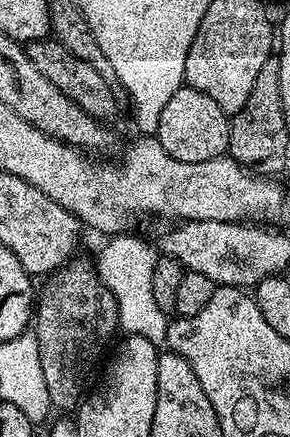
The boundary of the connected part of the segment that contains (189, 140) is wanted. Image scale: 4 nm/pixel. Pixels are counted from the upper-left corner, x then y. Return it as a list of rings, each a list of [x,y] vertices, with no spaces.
[[[183,85],[171,97],[171,101],[167,101],[167,105],[163,105],[163,113],[159,117],[159,129],[155,138],[163,145],[165,152],[171,157],[175,157],[175,161],[211,161],[212,159],[220,159],[229,150],[229,124],[230,116],[223,113],[223,109],[219,109],[219,105],[215,105],[215,101],[211,101],[211,97],[207,97],[207,93],[199,93],[199,89]]]

